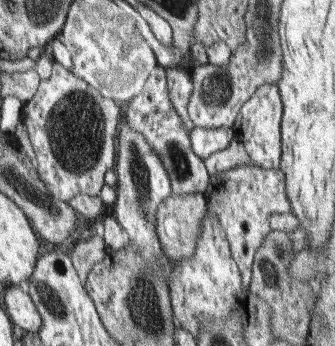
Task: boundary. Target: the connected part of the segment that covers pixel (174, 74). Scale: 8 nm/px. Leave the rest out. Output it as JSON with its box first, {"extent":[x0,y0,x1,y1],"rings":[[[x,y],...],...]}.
{"extent":[166,67,194,132],"rings":[[[168,67],[166,69],[167,89],[171,93],[171,105],[182,118],[182,127],[191,132],[194,122],[188,115],[188,98],[191,97],[191,75],[187,70]]]}

